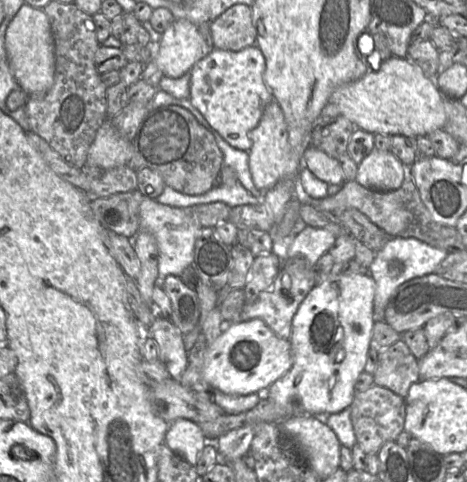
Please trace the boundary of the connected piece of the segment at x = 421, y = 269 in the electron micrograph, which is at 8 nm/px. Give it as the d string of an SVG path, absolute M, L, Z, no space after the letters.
M390 237L385 245L376 252L369 267L376 290L374 296L374 319L378 321L380 310L383 309L393 292L403 283L423 275L434 273L438 264L449 254L448 251L432 247L416 238Z

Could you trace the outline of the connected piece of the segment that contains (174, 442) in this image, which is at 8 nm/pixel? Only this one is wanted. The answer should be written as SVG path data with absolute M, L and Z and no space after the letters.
M185 418L171 422L165 435L165 444L193 466L207 442L199 424Z

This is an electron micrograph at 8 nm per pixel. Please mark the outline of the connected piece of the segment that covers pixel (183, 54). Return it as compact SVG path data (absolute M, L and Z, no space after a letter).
M175 19L162 33L154 60L165 76L179 78L203 56L204 40L198 26L186 19Z

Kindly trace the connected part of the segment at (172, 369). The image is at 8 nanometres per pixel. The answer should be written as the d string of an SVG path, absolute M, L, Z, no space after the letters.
M159 315L150 327L149 334L158 344L158 358L168 370L170 377L180 380L188 366L184 334L166 315Z

